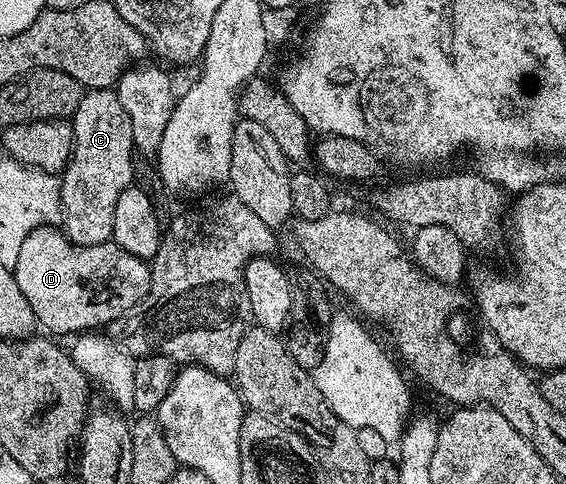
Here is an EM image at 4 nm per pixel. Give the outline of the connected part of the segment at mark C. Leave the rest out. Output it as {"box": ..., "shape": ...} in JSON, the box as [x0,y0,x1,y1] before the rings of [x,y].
{"box":[60,88,136,246],"shape":[[[91,88],[83,91],[72,123],[74,153],[60,173],[61,227],[73,244],[96,246],[107,243],[113,237],[112,218],[116,218],[116,202],[120,202],[122,191],[135,183],[136,149],[132,122],[114,88]]]}

